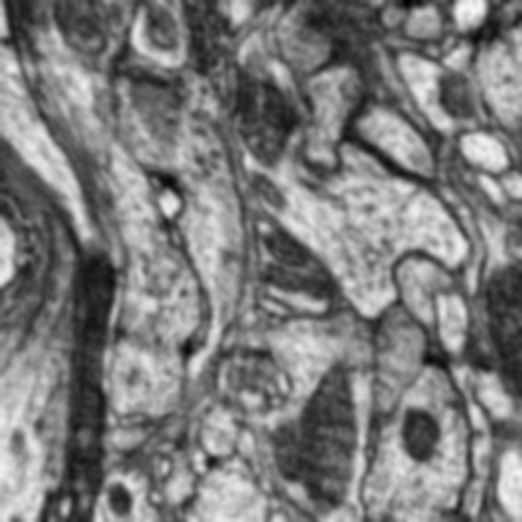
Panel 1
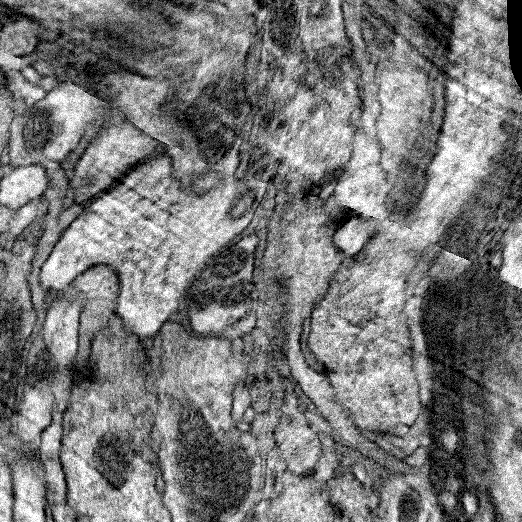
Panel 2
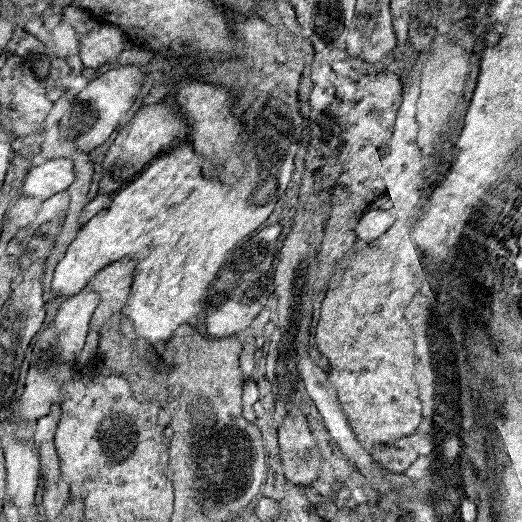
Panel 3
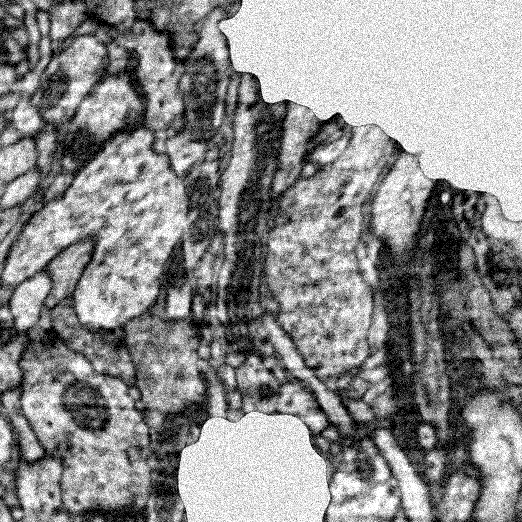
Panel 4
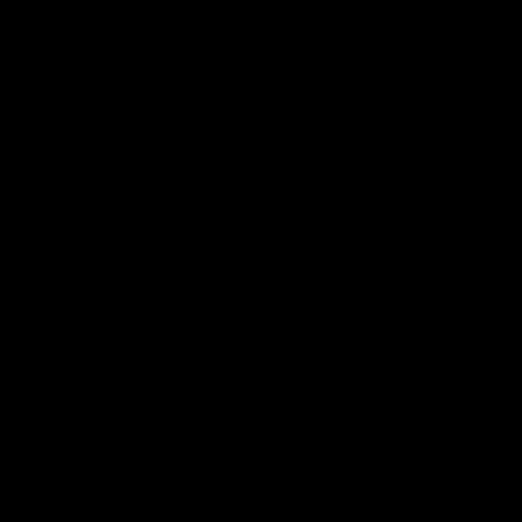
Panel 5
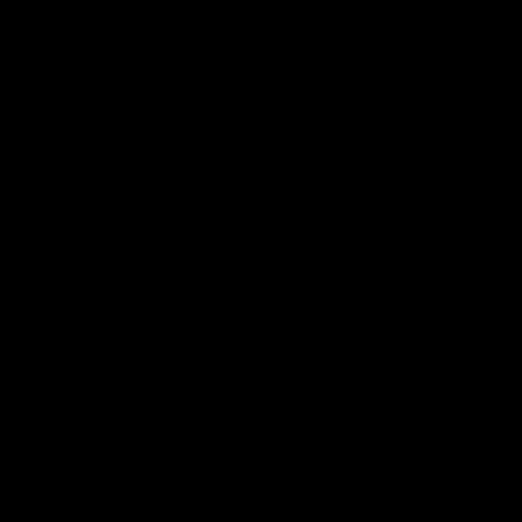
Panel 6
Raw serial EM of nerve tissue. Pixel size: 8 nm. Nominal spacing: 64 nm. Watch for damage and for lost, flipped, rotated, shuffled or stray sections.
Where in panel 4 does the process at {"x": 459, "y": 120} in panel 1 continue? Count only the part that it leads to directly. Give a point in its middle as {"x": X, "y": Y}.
{"x": 64, "y": 85}

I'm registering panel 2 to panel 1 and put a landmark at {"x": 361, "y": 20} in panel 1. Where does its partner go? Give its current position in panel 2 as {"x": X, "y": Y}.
{"x": 80, "y": 31}

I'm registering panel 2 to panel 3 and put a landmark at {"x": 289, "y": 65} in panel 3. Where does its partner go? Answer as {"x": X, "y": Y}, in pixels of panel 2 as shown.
{"x": 235, "y": 49}

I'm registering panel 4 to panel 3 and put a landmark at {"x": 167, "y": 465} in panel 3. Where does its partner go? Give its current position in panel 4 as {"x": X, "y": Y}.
{"x": 141, "y": 440}

